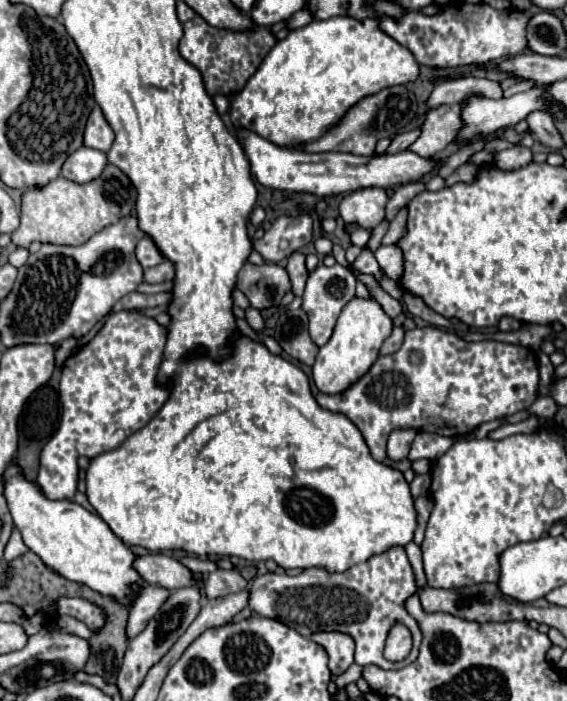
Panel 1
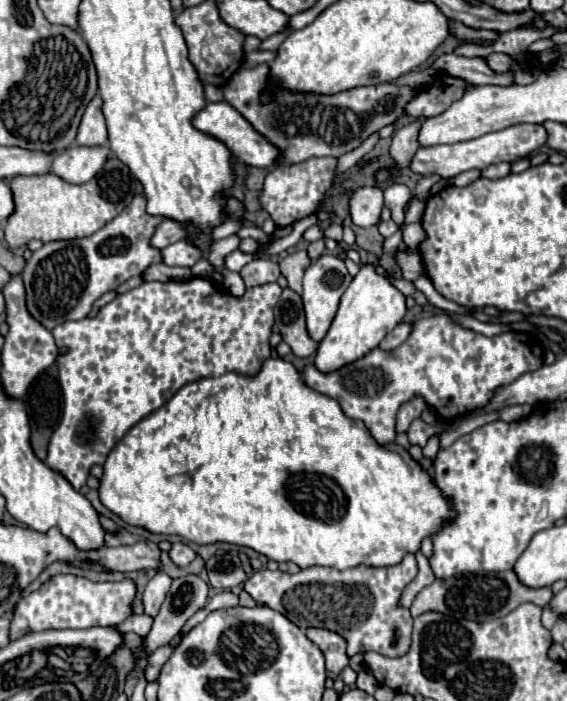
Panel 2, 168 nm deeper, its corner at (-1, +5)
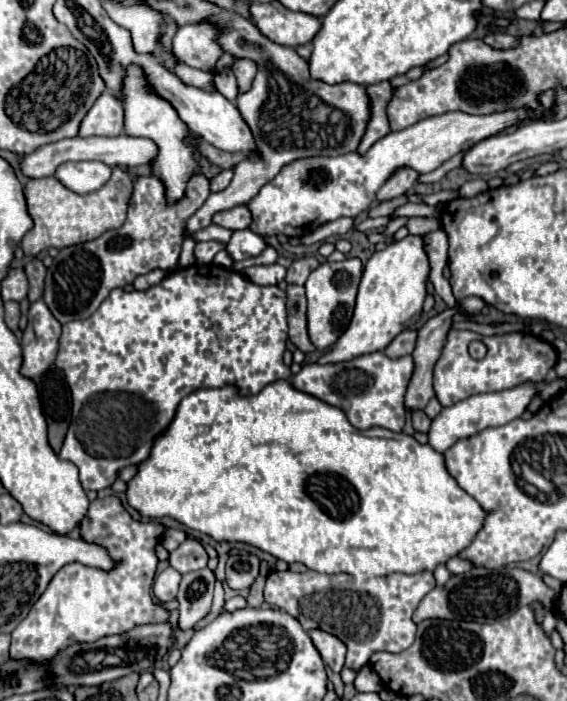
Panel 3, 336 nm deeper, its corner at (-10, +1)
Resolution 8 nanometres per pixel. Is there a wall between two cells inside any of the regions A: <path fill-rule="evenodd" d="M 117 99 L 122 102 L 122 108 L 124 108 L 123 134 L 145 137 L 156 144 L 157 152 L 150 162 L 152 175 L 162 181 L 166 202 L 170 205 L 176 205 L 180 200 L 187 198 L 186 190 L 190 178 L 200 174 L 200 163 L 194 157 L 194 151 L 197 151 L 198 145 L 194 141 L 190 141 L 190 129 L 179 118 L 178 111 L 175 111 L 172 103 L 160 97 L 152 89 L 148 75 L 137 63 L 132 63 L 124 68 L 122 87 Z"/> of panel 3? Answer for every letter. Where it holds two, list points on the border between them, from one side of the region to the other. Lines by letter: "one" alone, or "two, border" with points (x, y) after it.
A: one

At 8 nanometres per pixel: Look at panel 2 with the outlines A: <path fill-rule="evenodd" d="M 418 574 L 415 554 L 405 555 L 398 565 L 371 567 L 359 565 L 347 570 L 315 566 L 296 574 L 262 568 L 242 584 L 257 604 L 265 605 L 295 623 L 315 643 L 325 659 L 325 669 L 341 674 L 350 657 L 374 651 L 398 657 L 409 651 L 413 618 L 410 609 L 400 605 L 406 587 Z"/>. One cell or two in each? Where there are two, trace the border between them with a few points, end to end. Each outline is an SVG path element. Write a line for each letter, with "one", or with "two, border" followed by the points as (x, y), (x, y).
A: two, border (304, 631), (309, 626), (314, 626), (336, 632), (345, 641), (345, 654), (349, 658)

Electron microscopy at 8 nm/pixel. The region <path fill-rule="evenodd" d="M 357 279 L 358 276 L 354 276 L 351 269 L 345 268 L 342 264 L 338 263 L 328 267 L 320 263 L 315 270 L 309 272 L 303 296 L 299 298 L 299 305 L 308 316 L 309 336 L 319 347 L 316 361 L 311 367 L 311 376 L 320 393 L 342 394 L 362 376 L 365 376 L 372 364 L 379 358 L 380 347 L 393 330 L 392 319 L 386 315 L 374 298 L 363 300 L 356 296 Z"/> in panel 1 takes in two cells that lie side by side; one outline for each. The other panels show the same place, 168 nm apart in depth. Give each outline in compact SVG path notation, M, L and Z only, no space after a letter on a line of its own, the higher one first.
M320 263L315 270L309 272L303 296L299 298L299 305L308 316L309 336L316 346L324 346L330 340L343 308L357 297L357 279L358 276L354 276L351 269L339 263L330 267Z
M355 297L348 302L336 321L330 340L319 347L316 361L311 367L311 376L319 392L328 395L342 394L358 382L379 358L380 347L392 330L392 319L374 298L363 300Z

